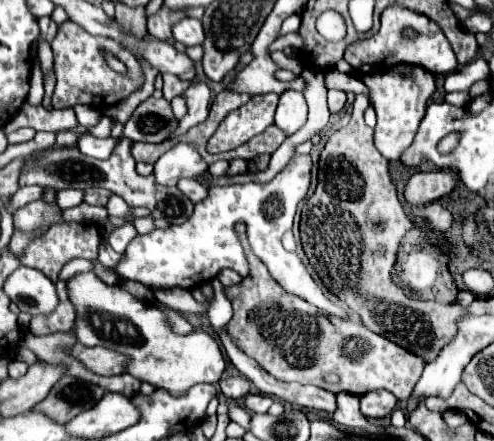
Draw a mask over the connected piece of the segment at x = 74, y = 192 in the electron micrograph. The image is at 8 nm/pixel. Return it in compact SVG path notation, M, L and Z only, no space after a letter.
M67 188L55 194L55 202L61 209L73 208L83 202L84 191L79 189Z

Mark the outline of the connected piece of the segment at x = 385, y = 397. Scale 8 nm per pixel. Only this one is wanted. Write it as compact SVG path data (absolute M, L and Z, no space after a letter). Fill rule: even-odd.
M380 389L360 396L361 413L365 417L384 417L396 407L396 397L387 390Z

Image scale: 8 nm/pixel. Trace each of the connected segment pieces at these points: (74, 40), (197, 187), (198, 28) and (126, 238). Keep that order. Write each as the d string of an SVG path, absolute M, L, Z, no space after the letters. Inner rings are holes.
M73 22L59 24L57 36L53 38L51 48L54 54L53 69L57 69L57 85L53 92L55 108L69 108L69 106L77 106L77 104L89 104L89 106L93 104L95 108L97 108L97 104L113 106L113 104L121 102L123 98L127 98L141 84L141 66L135 60L135 56L129 56L129 52L125 52L125 48L121 48L121 44L117 44L105 36L93 36ZM99 46L115 52L115 56L127 66L127 72L125 74L113 72L107 66L107 62L103 60L103 56L99 54Z
M179 180L177 182L177 188L193 202L197 204L199 200L203 200L207 196L207 188L203 188L197 180Z
M185 18L173 26L173 38L185 46L199 46L205 40L205 32L201 20Z
M125 224L125 226L117 228L117 230L113 230L113 234L109 236L111 248L113 248L115 252L119 252L119 254L125 252L125 248L127 248L127 244L129 244L131 240L133 240L133 226L131 226L131 224Z

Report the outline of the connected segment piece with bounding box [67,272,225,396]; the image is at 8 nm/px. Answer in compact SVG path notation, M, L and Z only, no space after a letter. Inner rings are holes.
M79 272L67 280L69 300L77 308L77 324L73 334L83 346L103 346L129 356L125 372L139 380L151 382L155 388L165 388L173 396L183 396L191 386L207 382L213 384L225 370L225 359L215 338L203 330L193 330L185 336L175 334L167 324L161 310L145 304L129 294L119 284L105 284L95 272Z

